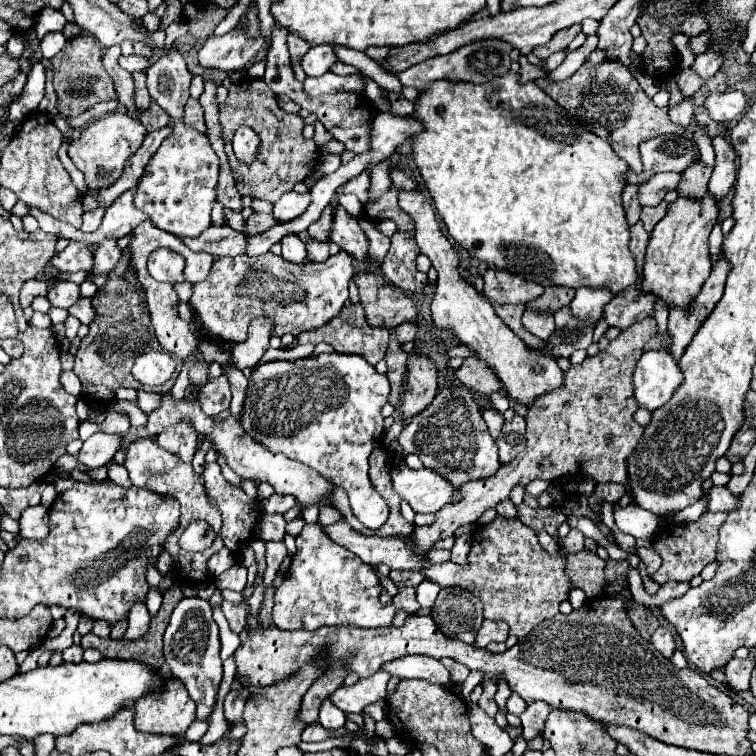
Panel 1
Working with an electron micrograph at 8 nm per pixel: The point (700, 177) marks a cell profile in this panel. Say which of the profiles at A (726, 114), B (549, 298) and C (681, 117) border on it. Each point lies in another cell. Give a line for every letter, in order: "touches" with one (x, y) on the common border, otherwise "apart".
A: apart
B: apart
C: apart

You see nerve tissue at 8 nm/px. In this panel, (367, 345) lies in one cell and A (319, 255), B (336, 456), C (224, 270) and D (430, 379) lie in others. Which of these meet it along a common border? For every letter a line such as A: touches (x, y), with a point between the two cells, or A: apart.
A: apart
B: touches (356, 355)
C: touches (323, 325)
D: apart

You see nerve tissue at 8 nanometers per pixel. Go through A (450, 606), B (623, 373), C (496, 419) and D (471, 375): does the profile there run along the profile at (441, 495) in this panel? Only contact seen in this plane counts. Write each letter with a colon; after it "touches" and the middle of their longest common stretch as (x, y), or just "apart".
A: apart
B: touches (450, 503)
C: apart
D: apart

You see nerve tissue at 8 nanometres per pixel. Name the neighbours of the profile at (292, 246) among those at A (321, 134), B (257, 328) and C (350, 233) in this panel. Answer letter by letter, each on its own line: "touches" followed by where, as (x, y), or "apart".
A: apart
B: apart
C: apart

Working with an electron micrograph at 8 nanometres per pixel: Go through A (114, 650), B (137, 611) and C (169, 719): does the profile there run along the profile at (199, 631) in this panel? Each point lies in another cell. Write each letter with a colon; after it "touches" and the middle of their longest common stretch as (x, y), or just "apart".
A: touches (166, 628)
B: apart
C: touches (187, 692)

